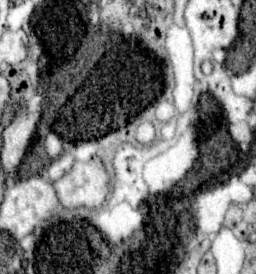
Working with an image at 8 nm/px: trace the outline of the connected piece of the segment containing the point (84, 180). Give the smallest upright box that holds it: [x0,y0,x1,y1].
[54,158,110,208]

